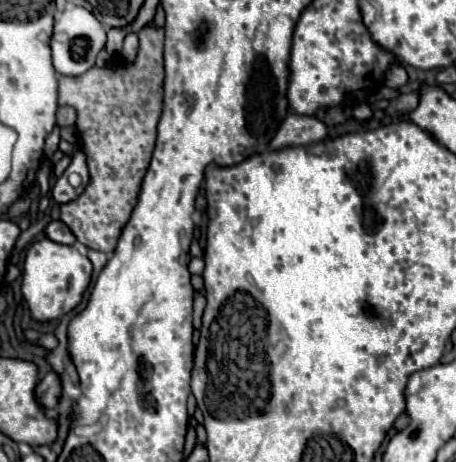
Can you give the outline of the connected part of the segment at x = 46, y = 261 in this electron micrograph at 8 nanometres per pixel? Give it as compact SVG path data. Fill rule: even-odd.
M50 239L34 241L24 259L22 271L22 295L28 303L30 317L34 321L54 321L70 313L80 301L90 285L92 263L88 257L80 255L70 245L60 245Z

